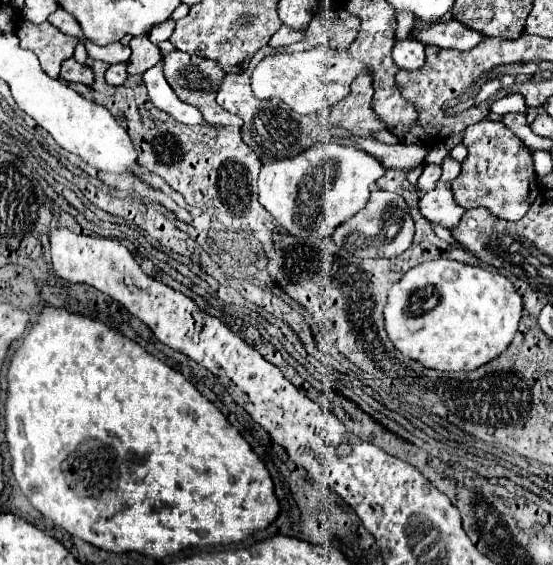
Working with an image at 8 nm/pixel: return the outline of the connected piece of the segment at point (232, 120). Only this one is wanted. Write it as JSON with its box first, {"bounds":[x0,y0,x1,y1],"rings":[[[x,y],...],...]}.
{"bounds":[162,49,242,129],"rings":[[[176,49],[176,51],[168,53],[162,59],[162,63],[164,63],[164,77],[170,83],[170,87],[176,91],[176,95],[182,101],[194,105],[202,113],[204,121],[208,121],[212,125],[220,125],[220,127],[236,127],[236,129],[240,129],[242,121],[216,103],[216,93],[218,93],[220,83],[222,83],[226,73],[214,61],[204,59],[204,57],[196,57],[196,55],[190,55],[190,53],[182,53],[182,51]]]}

